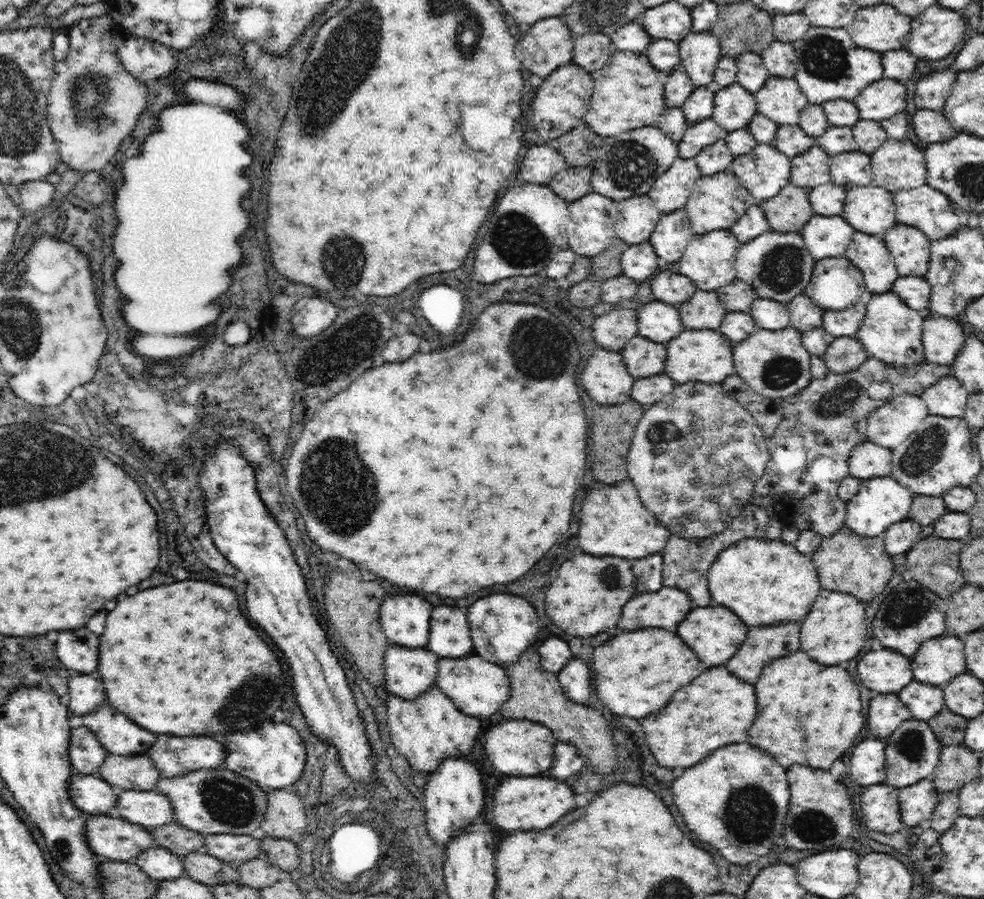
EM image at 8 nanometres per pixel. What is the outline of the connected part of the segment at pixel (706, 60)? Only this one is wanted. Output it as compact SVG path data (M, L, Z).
M691 30L678 43L680 67L685 69L694 87L714 86L714 74L723 49L715 30L706 32Z

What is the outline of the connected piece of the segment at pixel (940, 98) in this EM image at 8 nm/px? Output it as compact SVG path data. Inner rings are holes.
M952 70L932 72L930 76L922 78L916 84L916 96L914 96L917 109L936 110L943 113L946 100L950 97L956 78L957 74Z

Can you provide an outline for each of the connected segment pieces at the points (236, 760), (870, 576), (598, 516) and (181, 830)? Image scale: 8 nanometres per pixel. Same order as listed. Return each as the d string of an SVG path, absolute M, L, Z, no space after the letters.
M266 720L252 732L226 736L226 768L253 780L268 791L291 788L301 778L306 762L306 744L298 732L288 724Z
M846 524L836 531L836 534L822 539L820 546L812 551L812 558L818 568L822 588L854 594L862 602L878 596L886 588L894 570L893 560L886 552L883 536L860 536L852 532Z
M624 480L616 486L602 486L592 490L582 504L580 514L580 546L584 552L594 556L622 556L622 558L644 558L648 554L663 553L671 532L656 520L652 512L642 506L633 480Z
M163 824L151 830L156 846L167 848L181 858L192 852L204 851L204 835L181 824Z

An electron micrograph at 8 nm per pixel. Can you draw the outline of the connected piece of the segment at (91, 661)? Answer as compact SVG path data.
M88 628L60 632L56 652L68 668L88 672L98 670L98 636L92 634Z

